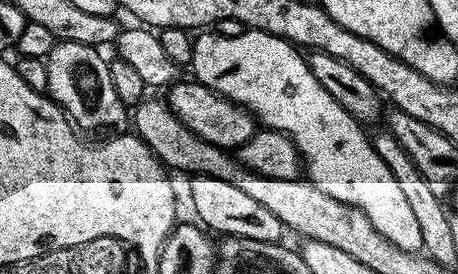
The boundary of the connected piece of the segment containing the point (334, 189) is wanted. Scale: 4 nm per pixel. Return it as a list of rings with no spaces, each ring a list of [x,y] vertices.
[[[250,29],[241,33],[241,37],[199,33],[194,36],[194,40],[193,57],[189,67],[190,70],[195,70],[194,78],[198,82],[204,83],[206,87],[213,89],[219,95],[224,95],[232,103],[238,103],[244,111],[251,112],[264,128],[291,136],[295,148],[299,151],[300,160],[305,164],[306,178],[317,189],[321,189],[321,193],[327,193],[329,197],[335,197],[337,201],[345,201],[349,205],[359,207],[361,213],[365,213],[365,217],[373,223],[373,229],[377,229],[381,237],[397,245],[397,249],[416,253],[423,251],[421,228],[417,225],[415,214],[403,190],[397,186],[397,177],[393,177],[385,161],[377,157],[375,146],[372,145],[368,132],[362,131],[364,128],[361,123],[350,116],[325,91],[321,82],[317,81],[300,48],[276,35]]]

